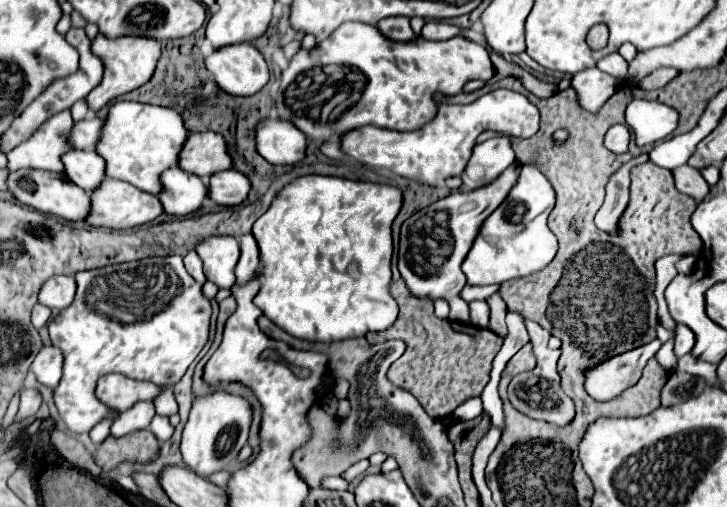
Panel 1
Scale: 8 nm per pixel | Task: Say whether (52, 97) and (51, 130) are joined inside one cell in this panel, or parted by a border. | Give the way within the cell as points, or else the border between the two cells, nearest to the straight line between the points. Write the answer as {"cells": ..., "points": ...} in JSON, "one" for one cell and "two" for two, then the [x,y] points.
{"cells":"two","points":[[6,153],[10,152],[15,146],[22,144],[25,140],[28,140],[31,134],[51,116],[70,109]]}

